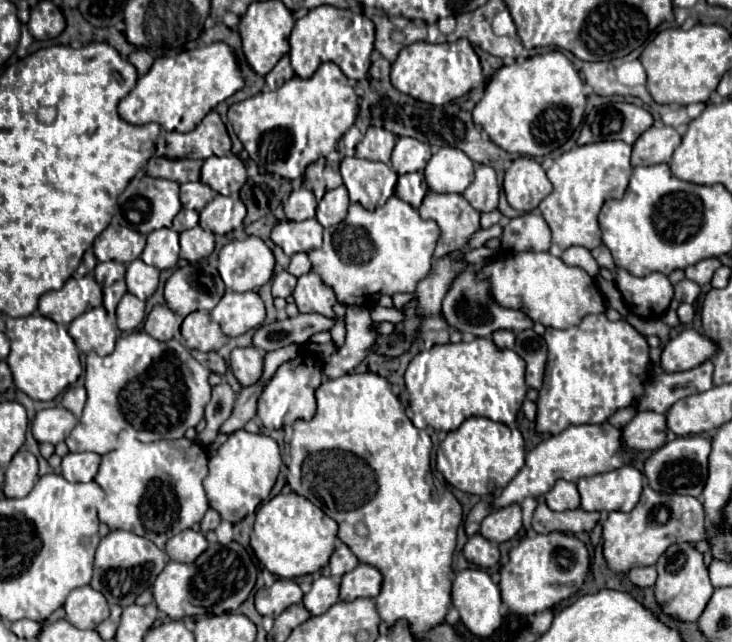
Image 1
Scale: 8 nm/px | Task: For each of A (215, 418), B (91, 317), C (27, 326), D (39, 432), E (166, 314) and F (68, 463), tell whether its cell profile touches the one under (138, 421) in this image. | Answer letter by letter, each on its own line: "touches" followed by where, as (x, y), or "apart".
A: touches (207, 403)
B: touches (108, 353)
C: touches (83, 365)
D: touches (72, 429)
E: touches (156, 339)
F: touches (85, 451)

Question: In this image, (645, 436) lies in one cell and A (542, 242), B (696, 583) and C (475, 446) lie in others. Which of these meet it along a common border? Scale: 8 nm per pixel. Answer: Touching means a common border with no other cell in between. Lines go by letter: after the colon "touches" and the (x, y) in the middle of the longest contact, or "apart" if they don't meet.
A: apart
B: apart
C: apart

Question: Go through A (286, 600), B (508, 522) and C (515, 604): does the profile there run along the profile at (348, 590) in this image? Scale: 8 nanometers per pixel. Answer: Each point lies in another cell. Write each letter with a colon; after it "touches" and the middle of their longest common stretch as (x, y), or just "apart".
A: apart
B: apart
C: apart

